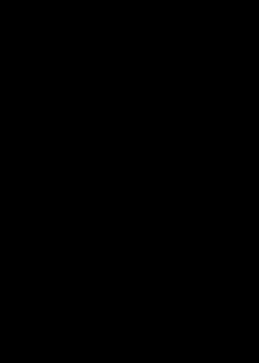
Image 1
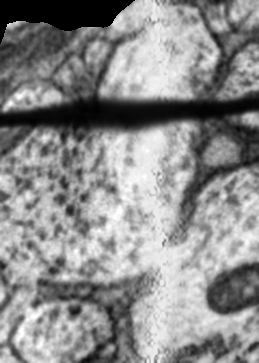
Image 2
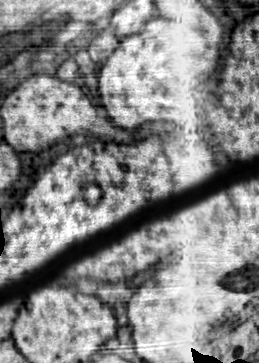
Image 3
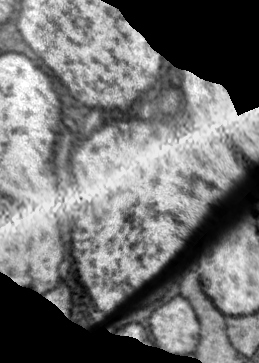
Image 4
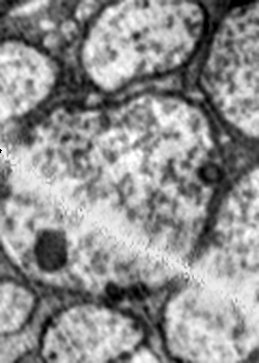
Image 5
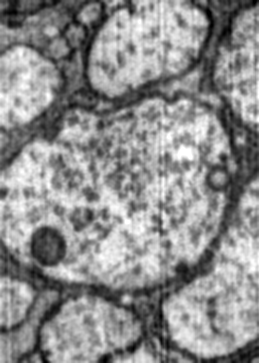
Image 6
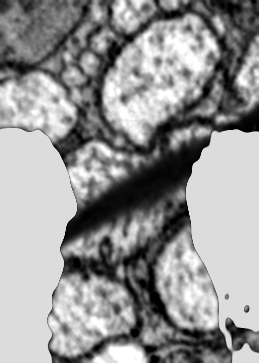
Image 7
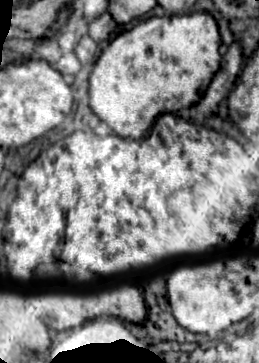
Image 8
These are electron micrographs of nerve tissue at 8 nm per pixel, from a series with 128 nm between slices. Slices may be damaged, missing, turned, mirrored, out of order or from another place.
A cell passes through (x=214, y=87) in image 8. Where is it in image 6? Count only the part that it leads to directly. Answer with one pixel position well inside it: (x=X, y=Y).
(x=190, y=84)

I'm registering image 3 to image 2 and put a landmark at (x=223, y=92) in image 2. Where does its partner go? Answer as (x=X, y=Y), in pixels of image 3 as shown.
(x=228, y=86)

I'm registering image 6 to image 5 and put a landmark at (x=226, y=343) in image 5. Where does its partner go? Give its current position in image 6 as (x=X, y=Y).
(x=218, y=339)

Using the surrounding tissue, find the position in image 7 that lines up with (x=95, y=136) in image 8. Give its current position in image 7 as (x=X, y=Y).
(x=109, y=149)

